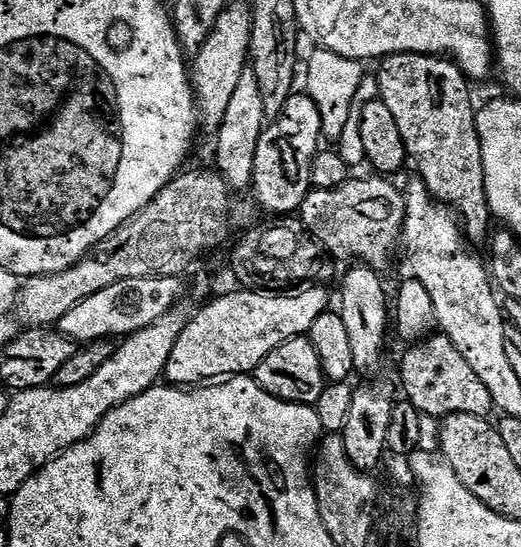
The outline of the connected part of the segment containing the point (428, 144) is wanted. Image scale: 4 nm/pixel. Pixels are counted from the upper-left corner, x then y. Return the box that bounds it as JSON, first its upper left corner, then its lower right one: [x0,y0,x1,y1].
[375,53,491,244]

